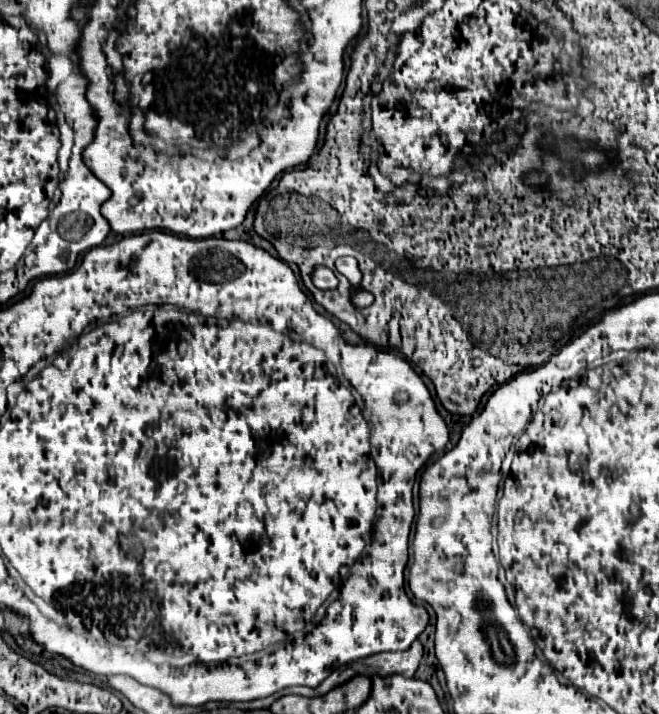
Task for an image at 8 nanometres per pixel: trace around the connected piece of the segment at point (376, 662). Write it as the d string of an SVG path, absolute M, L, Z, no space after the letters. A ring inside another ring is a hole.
M416 640L408 650L404 652L380 652L374 656L366 656L362 660L338 666L320 686L316 688L286 688L286 694L302 694L302 696L322 696L326 692L330 692L332 688L336 688L338 684L350 680L352 676L358 674L366 674L366 676L388 676L394 672L400 672L404 676L414 676L414 672L418 670L418 664L422 660L422 644Z

